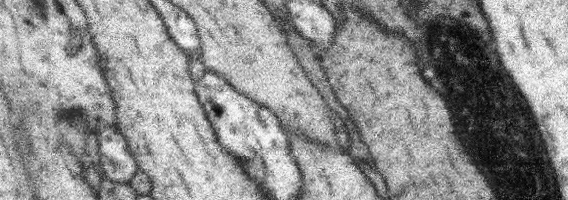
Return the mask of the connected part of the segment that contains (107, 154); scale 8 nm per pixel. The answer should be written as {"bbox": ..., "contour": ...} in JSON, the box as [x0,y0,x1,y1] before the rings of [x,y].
{"bbox":[101,126,141,183],"contour":[[[110,126],[101,135],[101,158],[110,180],[129,183],[141,171],[137,158],[132,154],[127,138]]]}

